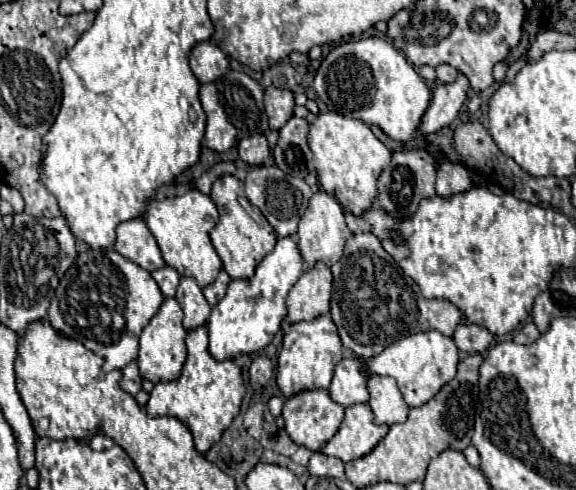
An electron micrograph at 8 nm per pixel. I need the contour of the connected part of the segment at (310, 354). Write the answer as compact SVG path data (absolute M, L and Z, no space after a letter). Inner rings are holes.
M320 316L312 322L292 324L284 334L282 352L278 354L276 384L284 398L300 394L300 390L320 390L328 388L334 376L334 366L342 360L342 342L330 316Z

